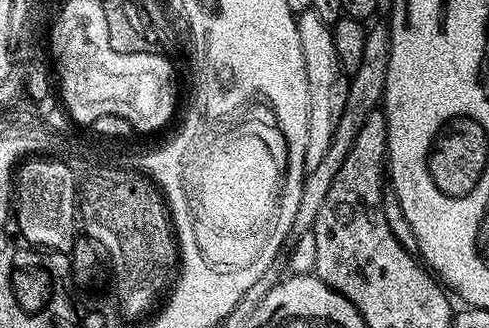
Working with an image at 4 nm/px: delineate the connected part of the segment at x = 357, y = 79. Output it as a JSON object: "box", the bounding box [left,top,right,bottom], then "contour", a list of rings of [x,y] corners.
{"box":[291,24,390,233],"contour":[[[387,24],[376,25],[367,30],[364,41],[363,60],[360,61],[360,67],[351,72],[347,100],[344,103],[344,110],[340,115],[339,124],[332,133],[332,142],[328,145],[328,150],[324,153],[319,164],[309,168],[303,176],[299,208],[296,209],[296,217],[293,218],[291,230],[301,233],[311,230],[315,223],[316,215],[320,211],[324,200],[332,187],[332,181],[340,171],[340,166],[348,157],[348,151],[356,139],[360,128],[368,119],[368,114],[381,104],[386,90],[387,65],[390,56],[390,30]]]}

